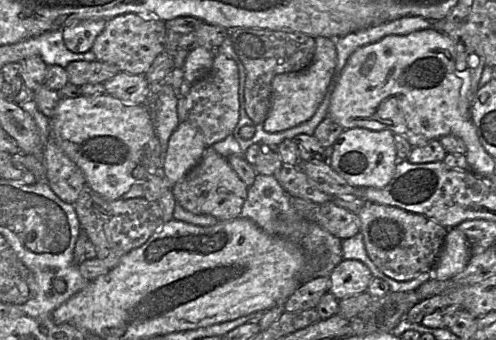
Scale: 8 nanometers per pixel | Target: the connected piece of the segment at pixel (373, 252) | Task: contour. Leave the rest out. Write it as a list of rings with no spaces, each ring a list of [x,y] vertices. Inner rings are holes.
[[[366,203],[357,215],[368,256],[390,278],[405,282],[435,266],[448,233],[445,226],[422,214],[377,203]]]

